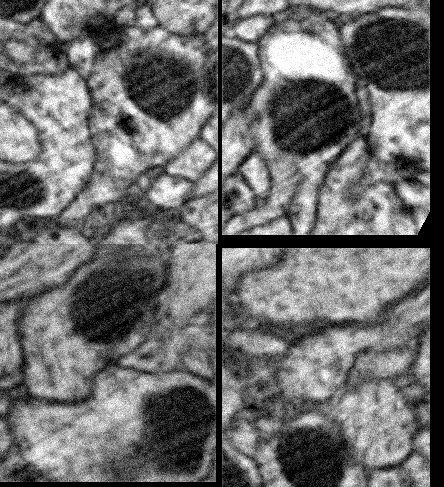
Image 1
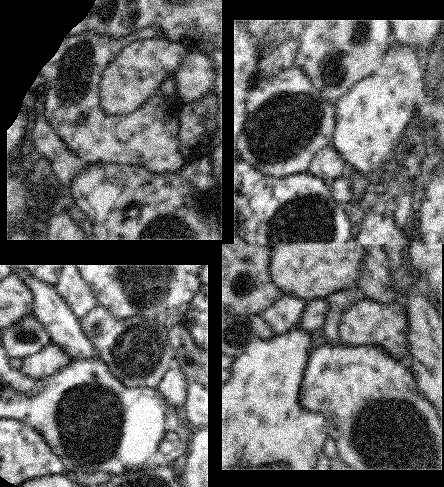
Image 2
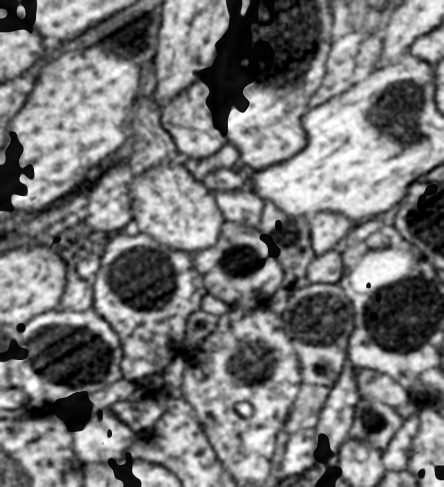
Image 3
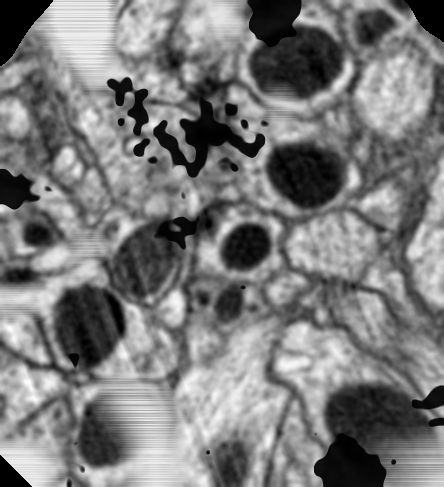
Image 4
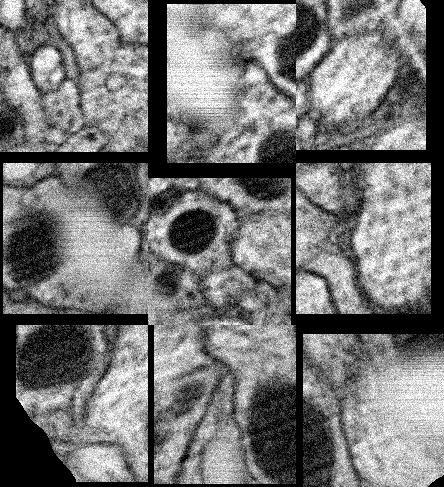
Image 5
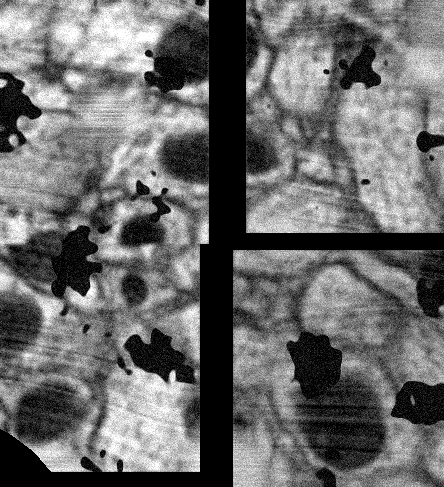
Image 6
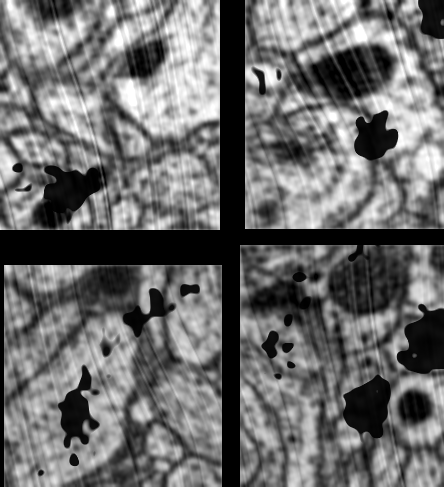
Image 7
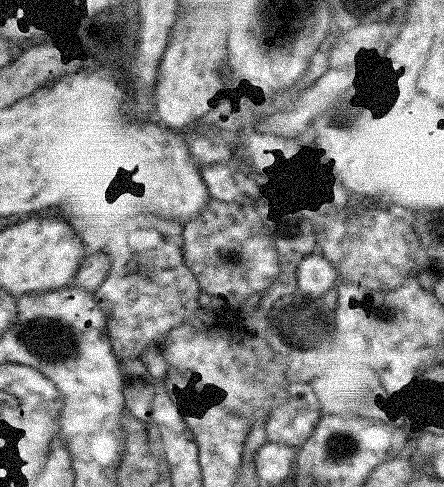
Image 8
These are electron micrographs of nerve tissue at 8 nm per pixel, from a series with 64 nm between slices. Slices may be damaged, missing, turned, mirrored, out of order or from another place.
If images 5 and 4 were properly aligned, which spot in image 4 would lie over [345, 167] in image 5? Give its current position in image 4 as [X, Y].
[404, 186]

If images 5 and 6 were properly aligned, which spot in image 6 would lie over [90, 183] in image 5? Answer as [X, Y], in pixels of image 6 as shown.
[23, 244]

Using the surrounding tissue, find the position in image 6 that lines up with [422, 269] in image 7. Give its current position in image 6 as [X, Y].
[21, 294]

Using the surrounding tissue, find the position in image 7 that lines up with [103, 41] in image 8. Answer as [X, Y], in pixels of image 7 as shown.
[110, 285]

